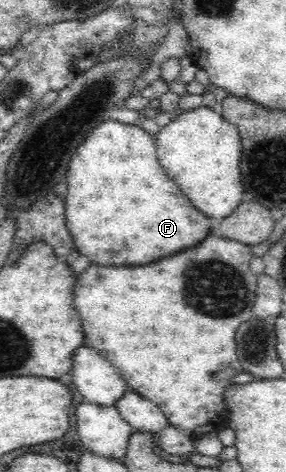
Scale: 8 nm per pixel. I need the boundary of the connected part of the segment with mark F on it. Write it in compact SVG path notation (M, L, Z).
M104 116L94 125L92 132L84 138L84 142L76 148L76 152L72 155L68 166L68 174L64 179L67 182L67 195L64 197L66 227L68 227L69 234L73 237L75 250L80 255L86 256L90 262L102 264L102 266L110 266L110 264L114 264L114 266L124 266L124 264L142 266L142 264L150 264L150 262L156 262L160 258L178 254L180 250L192 248L192 246L198 245L209 236L211 232L209 216L204 213L200 214L200 211L190 204L190 199L181 190L178 190L176 183L165 173L162 165L158 162L155 146L154 136L143 129L139 123L124 124Z

